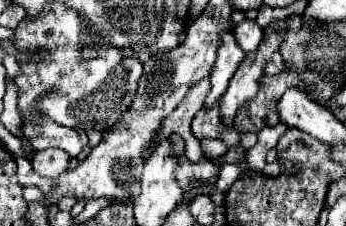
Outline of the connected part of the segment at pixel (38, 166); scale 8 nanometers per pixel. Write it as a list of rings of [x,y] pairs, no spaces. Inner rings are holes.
[[[45,149],[37,151],[31,159],[33,171],[41,177],[57,177],[69,165],[69,155],[61,149]]]

